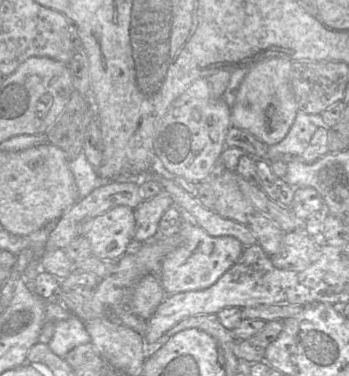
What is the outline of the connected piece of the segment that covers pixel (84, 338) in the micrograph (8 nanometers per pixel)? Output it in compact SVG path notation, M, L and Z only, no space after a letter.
M72 315L65 320L55 322L53 337L47 345L54 354L65 358L67 353L73 348L88 344L90 340L85 322Z

